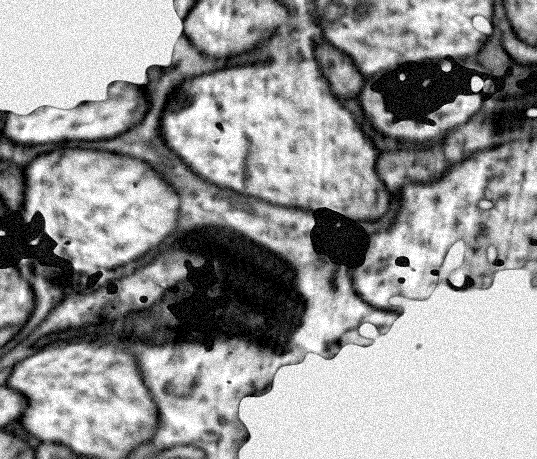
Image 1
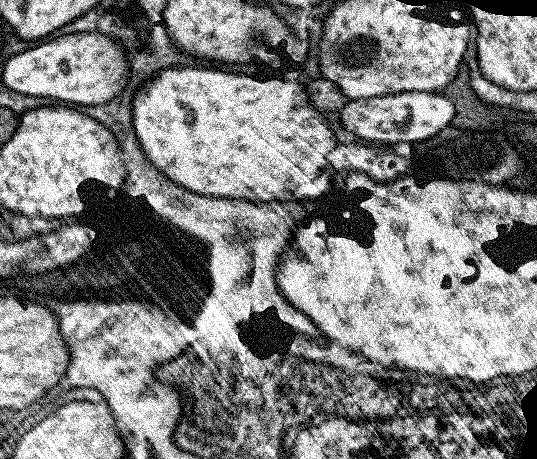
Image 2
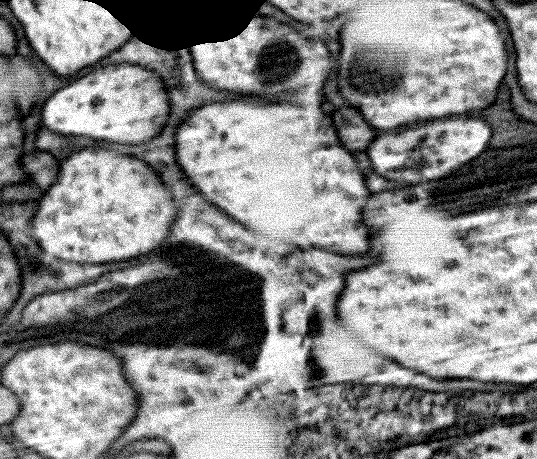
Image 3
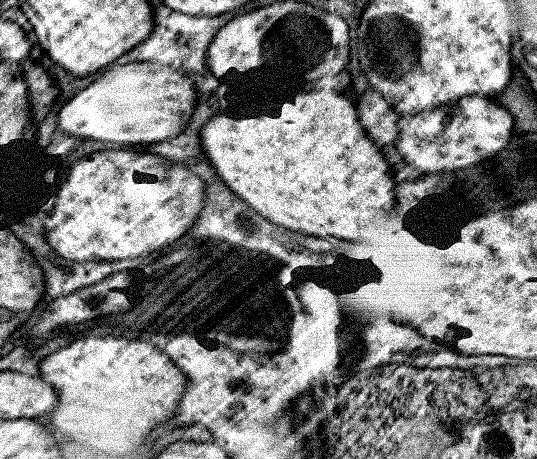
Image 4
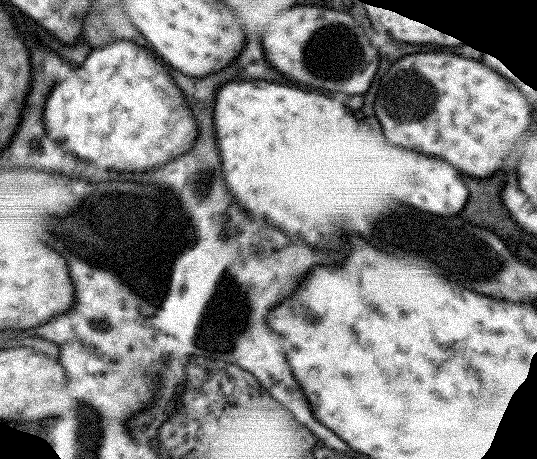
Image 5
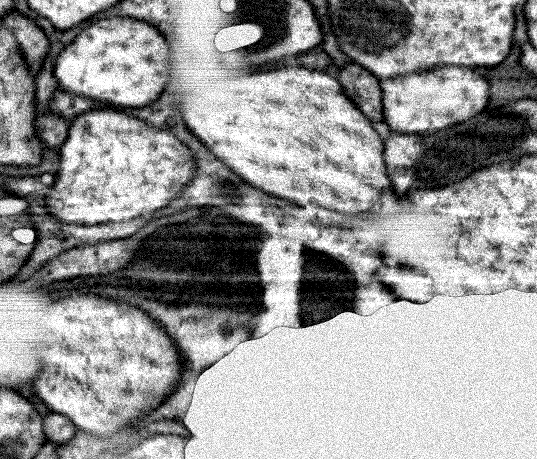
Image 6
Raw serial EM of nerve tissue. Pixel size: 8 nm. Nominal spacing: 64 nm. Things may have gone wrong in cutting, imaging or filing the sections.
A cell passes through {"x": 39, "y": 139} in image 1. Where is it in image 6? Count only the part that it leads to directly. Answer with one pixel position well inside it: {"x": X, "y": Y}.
{"x": 119, "y": 62}

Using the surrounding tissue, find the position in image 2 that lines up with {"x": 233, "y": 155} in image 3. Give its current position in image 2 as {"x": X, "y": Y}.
{"x": 196, "y": 126}

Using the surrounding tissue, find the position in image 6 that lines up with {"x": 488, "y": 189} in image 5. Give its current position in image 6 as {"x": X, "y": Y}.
{"x": 503, "y": 69}

